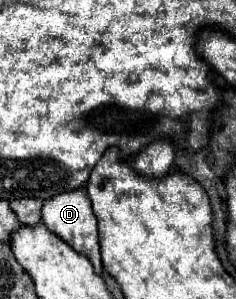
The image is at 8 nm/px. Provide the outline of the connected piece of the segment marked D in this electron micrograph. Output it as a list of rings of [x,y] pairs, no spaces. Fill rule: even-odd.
[[[72,190],[72,192],[62,192],[50,200],[44,202],[42,208],[42,222],[48,226],[48,230],[56,236],[60,236],[66,244],[70,244],[76,252],[88,256],[94,264],[96,272],[102,272],[102,260],[100,260],[100,242],[98,242],[98,228],[96,228],[96,216],[90,206],[90,198],[86,190]]]

